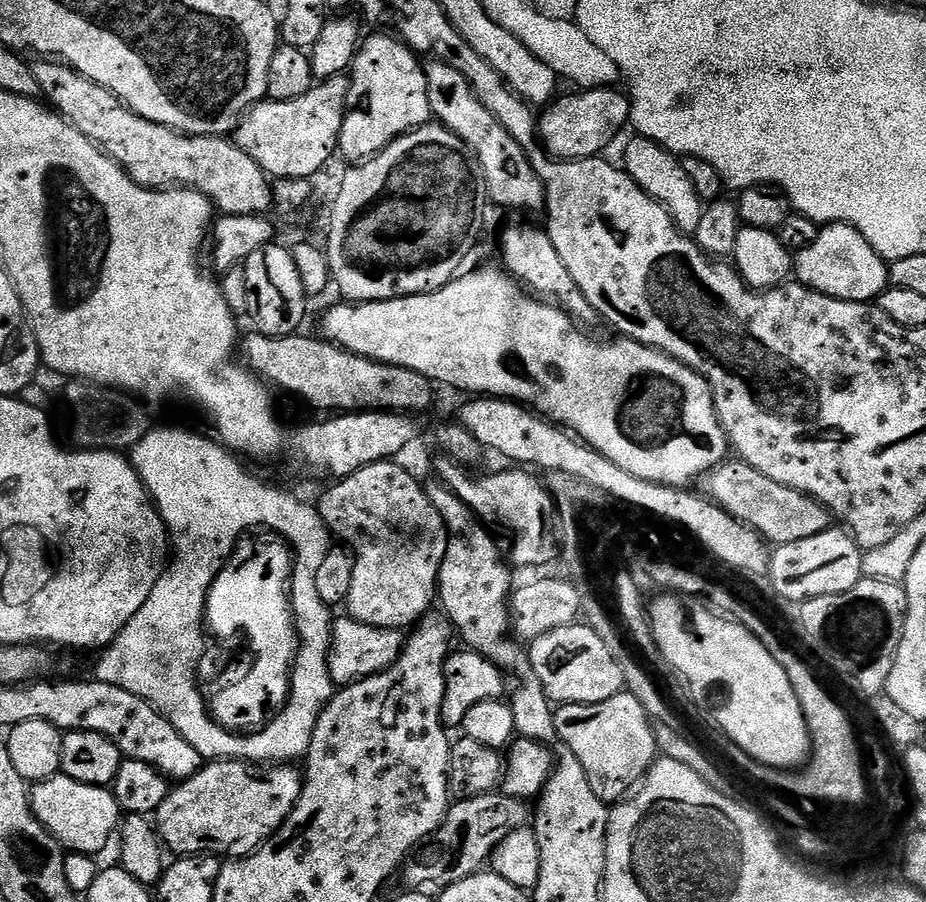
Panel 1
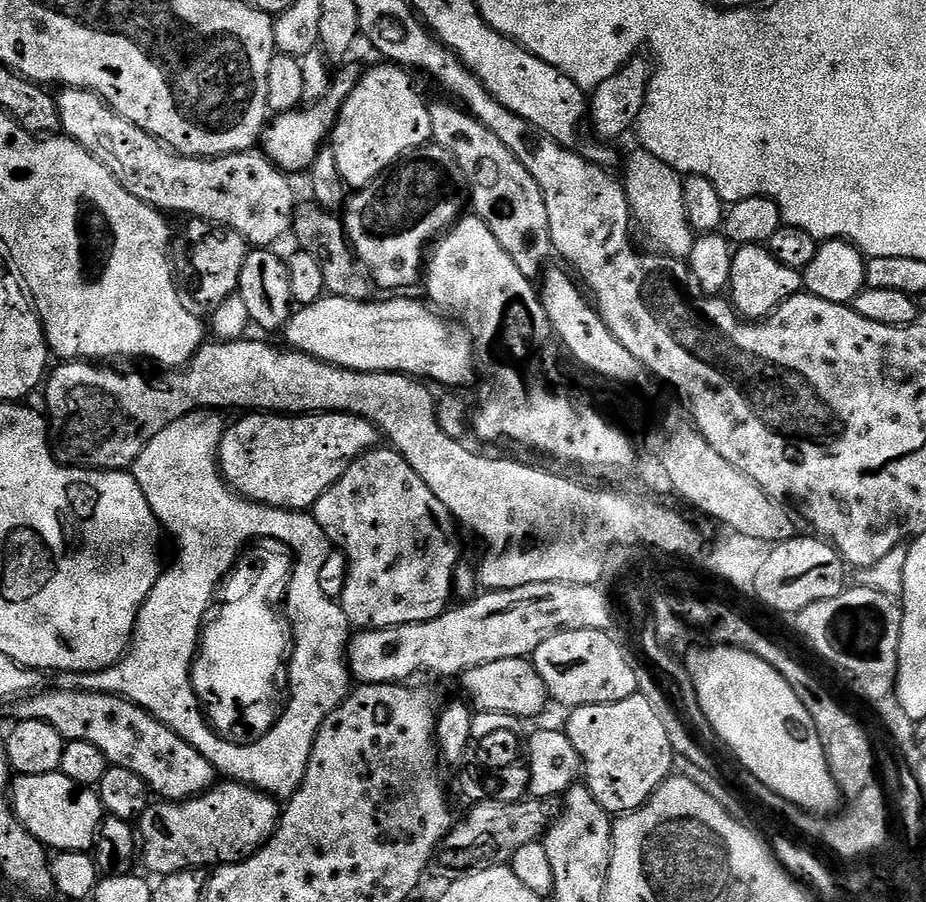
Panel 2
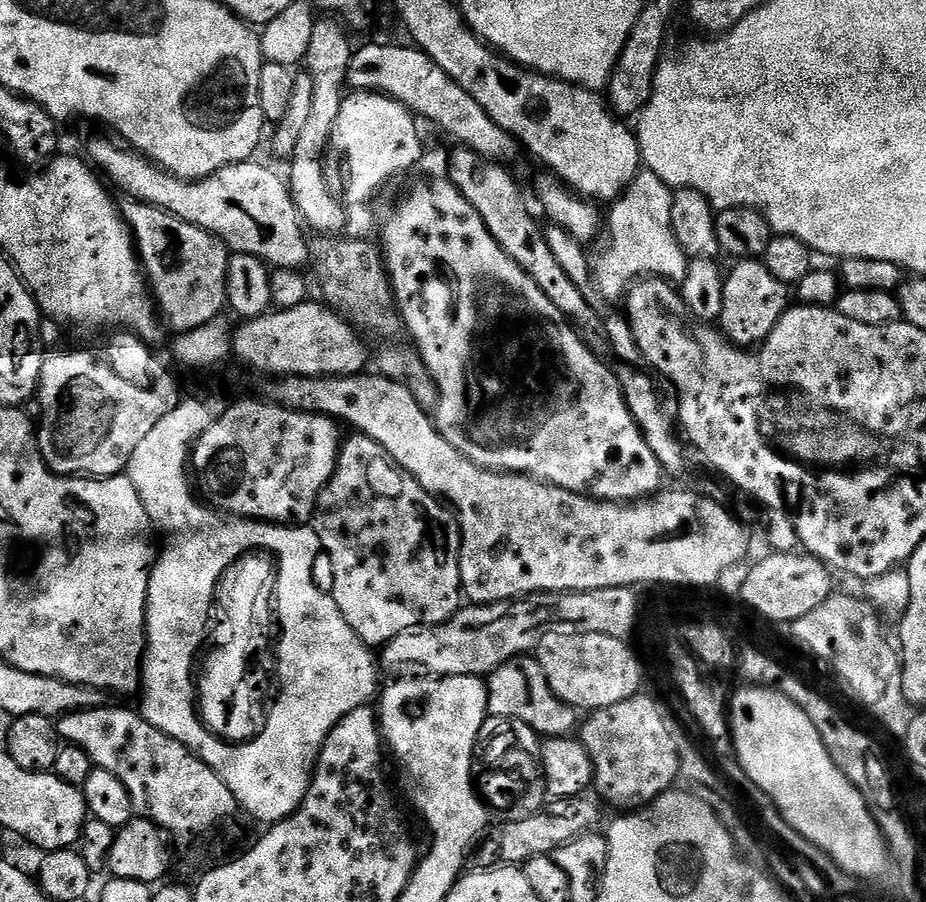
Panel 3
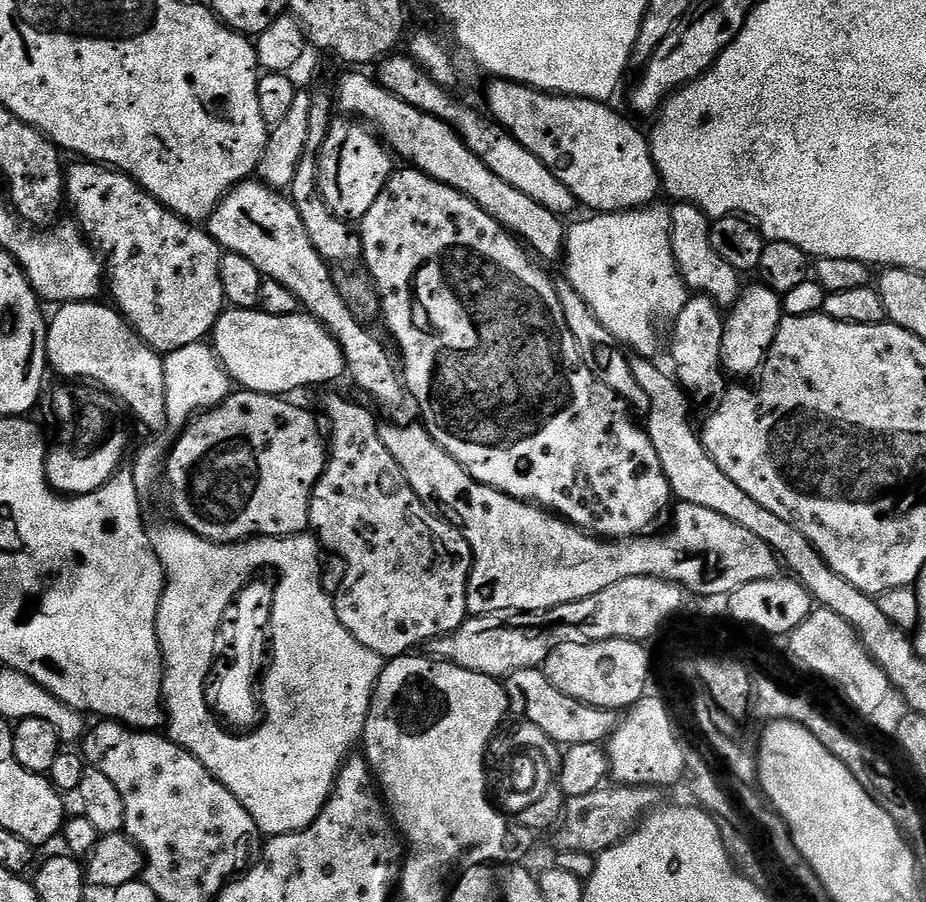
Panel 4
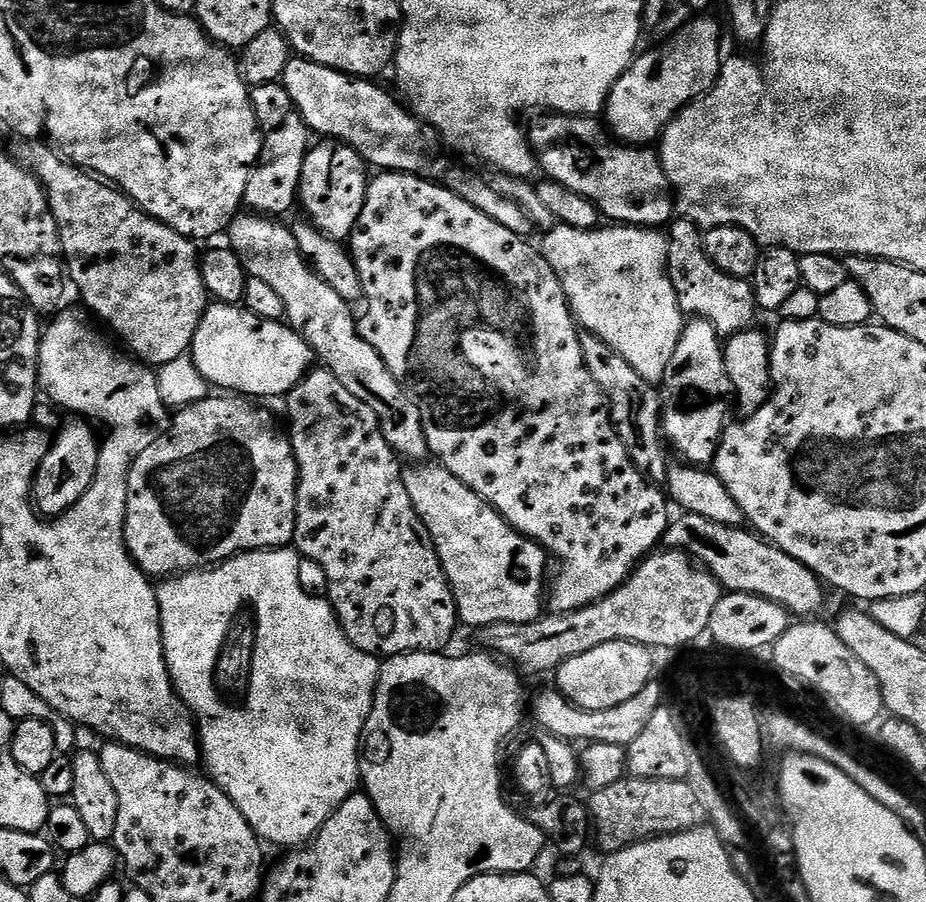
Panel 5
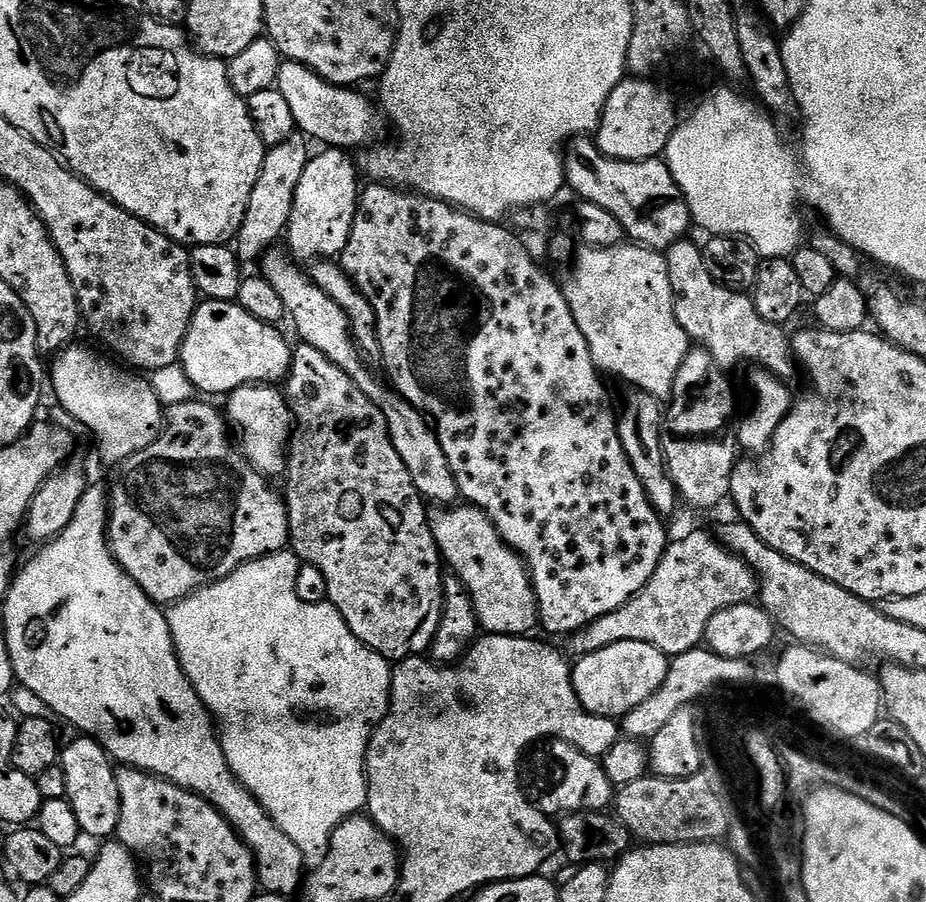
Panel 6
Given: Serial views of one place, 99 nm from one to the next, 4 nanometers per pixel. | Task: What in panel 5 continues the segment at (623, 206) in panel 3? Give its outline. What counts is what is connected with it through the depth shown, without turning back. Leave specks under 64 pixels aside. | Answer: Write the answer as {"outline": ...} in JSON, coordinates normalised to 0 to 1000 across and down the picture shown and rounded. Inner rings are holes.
{"outline":[[[604,246],[595,251],[581,274],[603,304],[623,360],[663,384],[698,424],[712,427],[741,358],[721,307],[720,261],[713,253],[680,248],[635,255]]]}

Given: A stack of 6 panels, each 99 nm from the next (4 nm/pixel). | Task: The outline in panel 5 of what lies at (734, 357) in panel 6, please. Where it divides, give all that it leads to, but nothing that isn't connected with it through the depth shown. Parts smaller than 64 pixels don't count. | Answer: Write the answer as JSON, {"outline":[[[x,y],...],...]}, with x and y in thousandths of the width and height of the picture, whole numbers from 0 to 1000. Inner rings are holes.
{"outline":[[[727,243],[719,261],[721,307],[740,351],[767,357],[767,361],[771,361],[771,366],[780,375],[809,367],[815,360],[812,358],[816,355],[816,346],[819,347],[816,324],[811,314],[784,304],[767,288],[760,276],[760,257],[747,244]]]}

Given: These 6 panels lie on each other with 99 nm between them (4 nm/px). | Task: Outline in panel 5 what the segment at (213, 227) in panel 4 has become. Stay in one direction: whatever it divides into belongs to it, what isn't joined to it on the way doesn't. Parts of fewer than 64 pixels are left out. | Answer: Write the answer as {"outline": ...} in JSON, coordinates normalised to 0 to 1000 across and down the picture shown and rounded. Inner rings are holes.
{"outline":[[[284,237],[256,238],[244,254],[245,269],[256,284],[263,289],[269,306],[283,308],[305,329],[309,338],[309,355],[314,363],[327,373],[337,385],[338,391],[351,399],[353,411],[359,412],[382,437],[391,441],[404,459],[408,459],[413,481],[417,490],[428,500],[429,507],[442,506],[445,512],[458,512],[463,509],[462,487],[458,476],[458,460],[451,455],[445,439],[421,415],[417,401],[389,374],[386,351],[380,351],[378,337],[365,326],[337,297],[329,287],[320,267],[320,257],[302,248],[301,243]]]}

